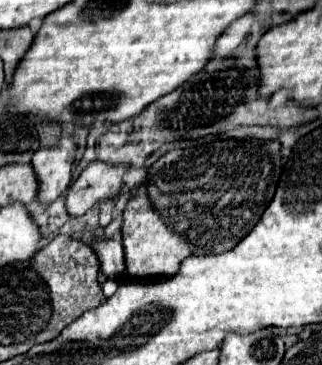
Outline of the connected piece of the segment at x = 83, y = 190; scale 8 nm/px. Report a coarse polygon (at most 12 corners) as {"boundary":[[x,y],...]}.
{"boundary":[[92,161],[66,197],[70,215],[114,199],[130,165]]}

